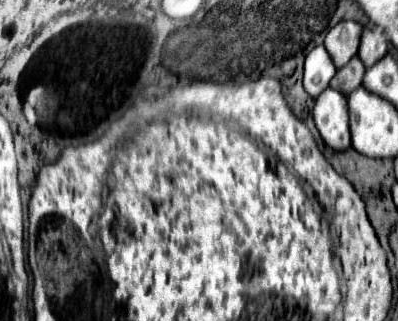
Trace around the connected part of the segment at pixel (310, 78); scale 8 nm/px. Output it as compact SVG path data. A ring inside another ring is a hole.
M324 45L314 47L304 63L304 89L306 93L316 99L330 83L330 79L334 77L336 67L328 55L328 51L324 49Z

